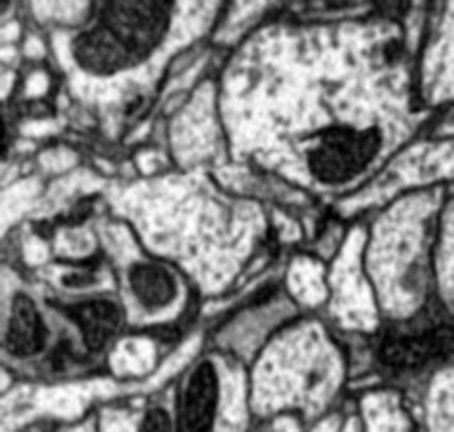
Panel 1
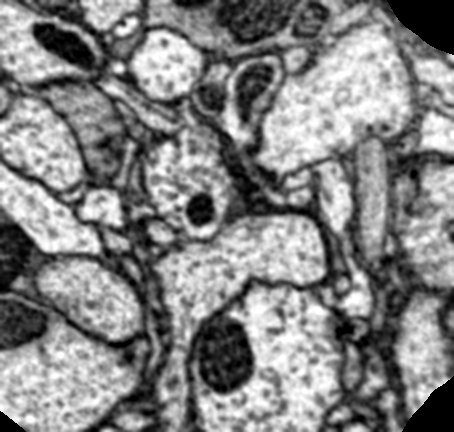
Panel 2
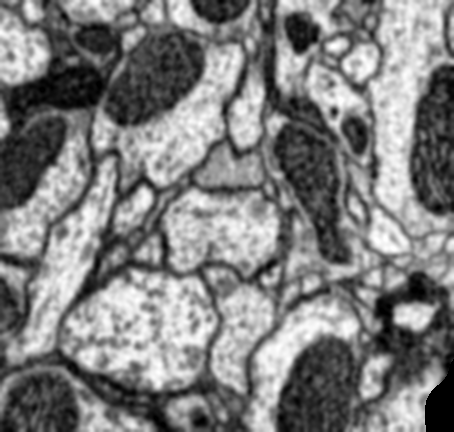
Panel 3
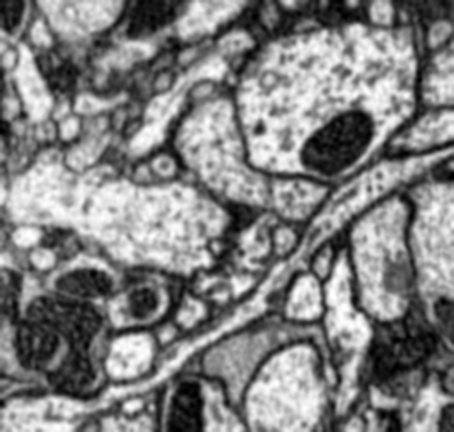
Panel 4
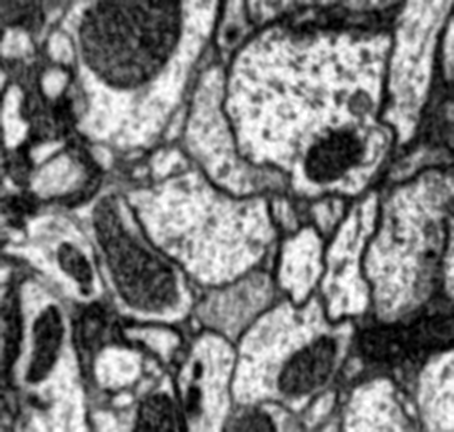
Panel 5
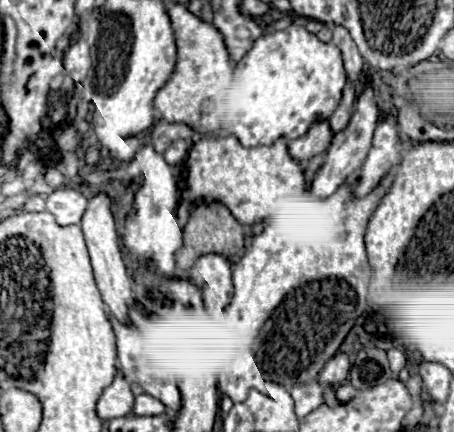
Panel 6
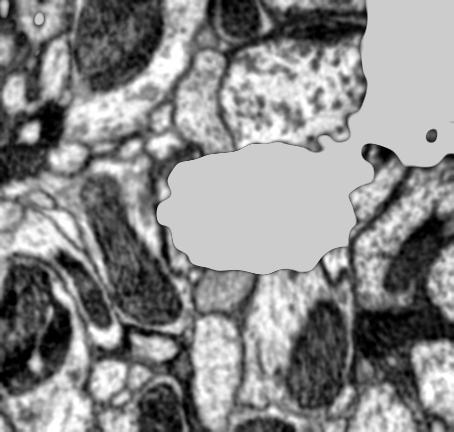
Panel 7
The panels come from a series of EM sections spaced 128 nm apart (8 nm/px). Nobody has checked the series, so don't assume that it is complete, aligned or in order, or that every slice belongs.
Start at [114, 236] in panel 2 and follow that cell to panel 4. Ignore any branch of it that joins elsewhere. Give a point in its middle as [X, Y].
[322, 263]

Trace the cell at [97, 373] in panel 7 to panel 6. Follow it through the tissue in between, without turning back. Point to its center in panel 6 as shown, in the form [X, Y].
[116, 402]

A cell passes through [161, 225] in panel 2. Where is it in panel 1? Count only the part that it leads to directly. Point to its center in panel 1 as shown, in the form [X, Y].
[288, 230]

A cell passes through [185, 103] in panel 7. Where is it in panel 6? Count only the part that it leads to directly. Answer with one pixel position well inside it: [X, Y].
[195, 95]

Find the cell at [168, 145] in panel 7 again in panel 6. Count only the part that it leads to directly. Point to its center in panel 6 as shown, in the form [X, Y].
[176, 152]

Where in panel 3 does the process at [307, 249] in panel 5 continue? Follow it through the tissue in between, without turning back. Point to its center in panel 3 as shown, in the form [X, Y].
[131, 210]

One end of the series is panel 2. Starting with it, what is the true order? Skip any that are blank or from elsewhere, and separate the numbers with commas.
2, 4, 1, 5, 7, 3, 6

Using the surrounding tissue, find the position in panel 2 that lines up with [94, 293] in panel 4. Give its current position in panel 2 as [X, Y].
[250, 67]

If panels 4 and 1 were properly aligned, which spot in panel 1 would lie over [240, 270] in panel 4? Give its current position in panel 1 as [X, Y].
[245, 267]

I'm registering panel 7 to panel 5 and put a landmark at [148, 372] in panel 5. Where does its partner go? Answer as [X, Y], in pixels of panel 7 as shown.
[141, 373]

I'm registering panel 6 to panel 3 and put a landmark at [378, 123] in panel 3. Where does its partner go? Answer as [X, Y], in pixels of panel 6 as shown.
[92, 331]

